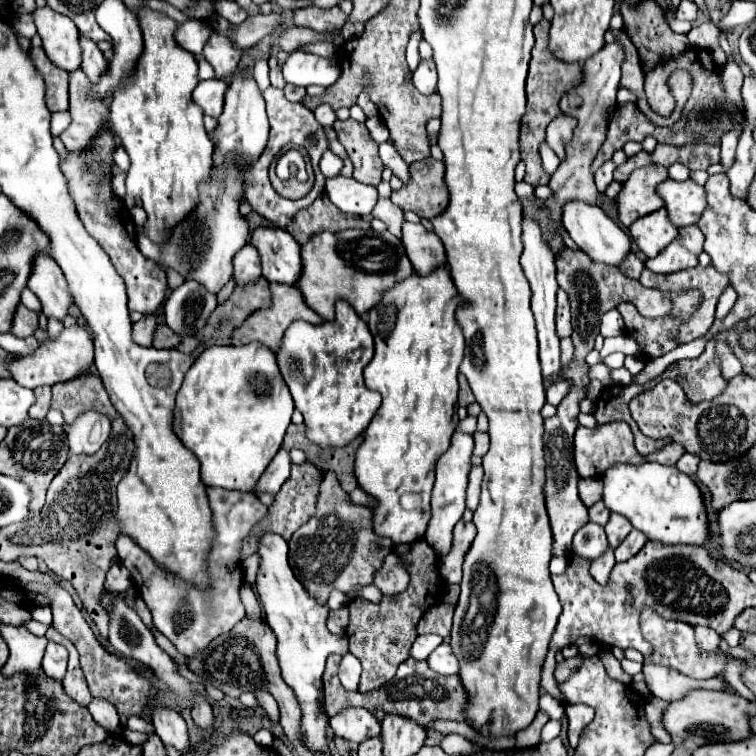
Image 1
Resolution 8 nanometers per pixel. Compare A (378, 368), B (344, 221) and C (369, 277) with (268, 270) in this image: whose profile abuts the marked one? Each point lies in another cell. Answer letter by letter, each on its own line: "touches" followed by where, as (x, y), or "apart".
A: apart
B: touches (292, 237)
C: touches (301, 264)

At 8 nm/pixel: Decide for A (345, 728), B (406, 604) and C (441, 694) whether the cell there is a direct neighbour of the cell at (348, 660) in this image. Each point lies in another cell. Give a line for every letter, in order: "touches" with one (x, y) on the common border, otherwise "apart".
A: apart
B: touches (360, 668)
C: touches (340, 680)

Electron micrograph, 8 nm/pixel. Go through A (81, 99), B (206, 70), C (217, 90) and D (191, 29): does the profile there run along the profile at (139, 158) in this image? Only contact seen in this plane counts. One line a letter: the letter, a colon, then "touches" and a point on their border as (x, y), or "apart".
A: touches (108, 114)
B: touches (198, 67)
C: touches (195, 101)
D: touches (179, 44)

